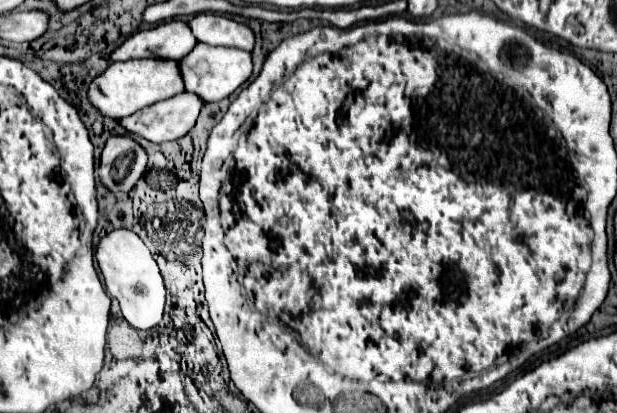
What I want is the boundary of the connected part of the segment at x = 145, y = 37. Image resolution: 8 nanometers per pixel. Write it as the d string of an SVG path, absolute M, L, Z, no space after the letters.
M165 22L149 30L139 30L129 36L121 46L111 52L111 62L125 62L133 58L149 58L157 56L163 60L181 60L197 40L193 38L187 22Z

